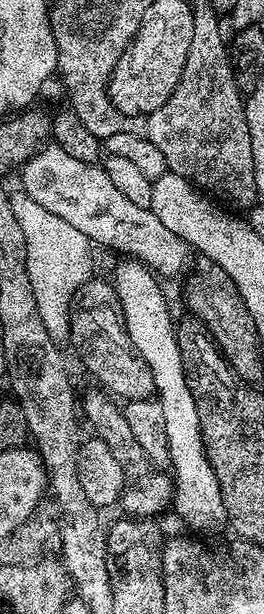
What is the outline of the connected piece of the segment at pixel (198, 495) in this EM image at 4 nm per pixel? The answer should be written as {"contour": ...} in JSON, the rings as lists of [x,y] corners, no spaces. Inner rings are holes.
{"contour":[[[121,260],[113,270],[111,281],[115,297],[125,319],[125,331],[139,356],[151,368],[155,397],[163,408],[163,420],[167,428],[167,448],[173,483],[172,509],[190,526],[190,531],[209,530],[212,526],[225,522],[223,498],[219,492],[219,482],[205,455],[195,396],[187,388],[187,376],[183,372],[183,360],[179,352],[175,333],[175,318],[169,315],[165,303],[162,283],[152,270],[136,260]]]}

